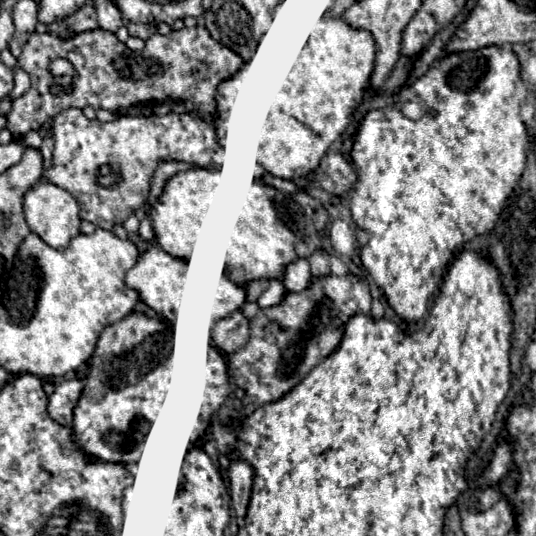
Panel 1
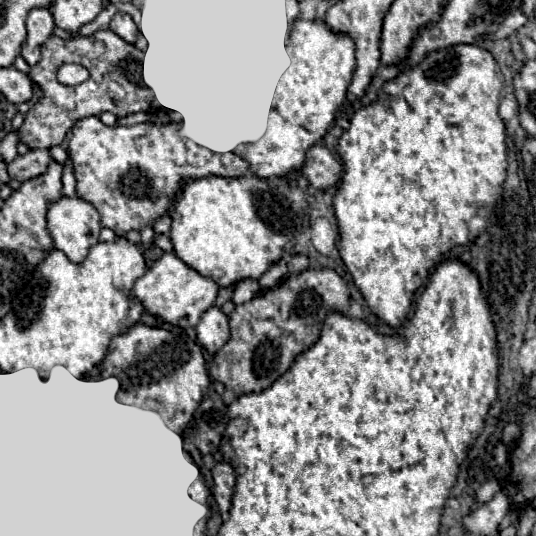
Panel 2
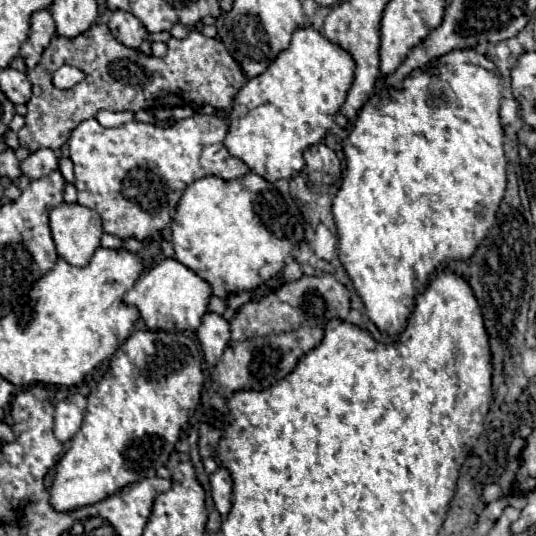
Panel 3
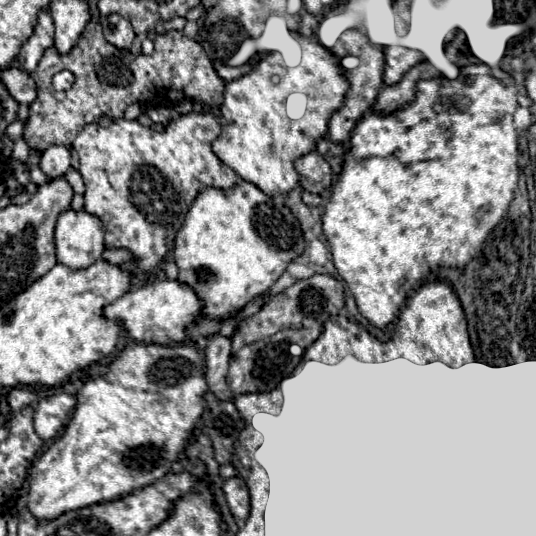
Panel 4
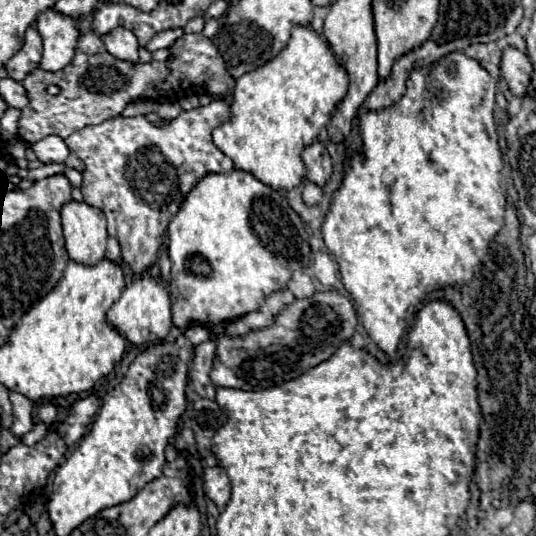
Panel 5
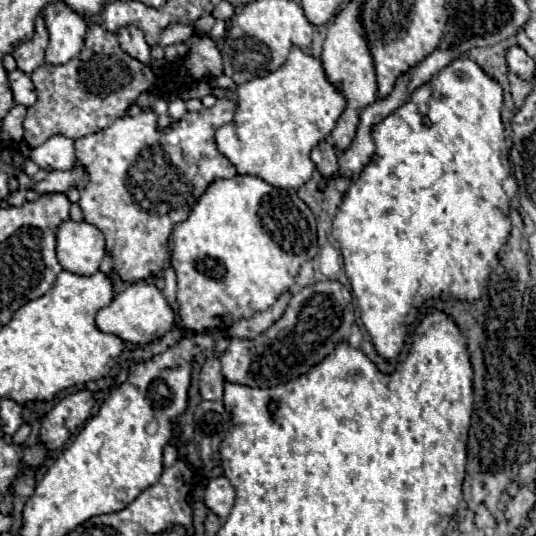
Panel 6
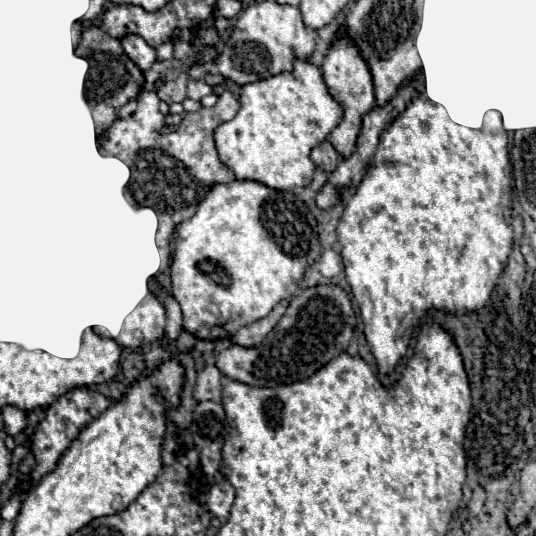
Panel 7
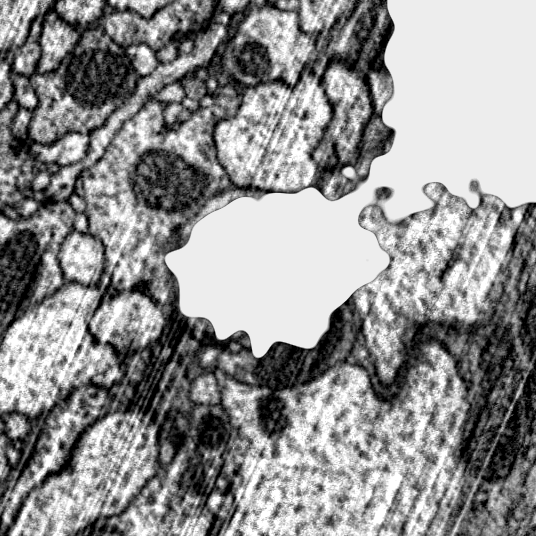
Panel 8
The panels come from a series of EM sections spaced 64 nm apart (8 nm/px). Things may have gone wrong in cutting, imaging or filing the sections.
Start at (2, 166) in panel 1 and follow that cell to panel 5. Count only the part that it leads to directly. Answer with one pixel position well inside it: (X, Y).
(53, 150)

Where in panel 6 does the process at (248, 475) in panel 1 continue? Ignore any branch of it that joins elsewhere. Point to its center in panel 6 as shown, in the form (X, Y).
(220, 497)

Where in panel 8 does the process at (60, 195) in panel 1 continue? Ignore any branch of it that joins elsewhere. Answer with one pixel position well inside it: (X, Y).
(82, 257)

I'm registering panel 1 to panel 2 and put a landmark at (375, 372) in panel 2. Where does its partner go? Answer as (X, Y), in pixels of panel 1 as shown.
(391, 378)

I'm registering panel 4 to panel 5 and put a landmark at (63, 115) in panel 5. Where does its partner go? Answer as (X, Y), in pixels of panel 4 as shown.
(71, 115)

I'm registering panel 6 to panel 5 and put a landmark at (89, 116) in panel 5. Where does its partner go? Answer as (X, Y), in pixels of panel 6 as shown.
(94, 116)

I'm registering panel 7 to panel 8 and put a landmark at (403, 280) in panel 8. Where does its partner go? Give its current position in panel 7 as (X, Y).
(403, 280)

